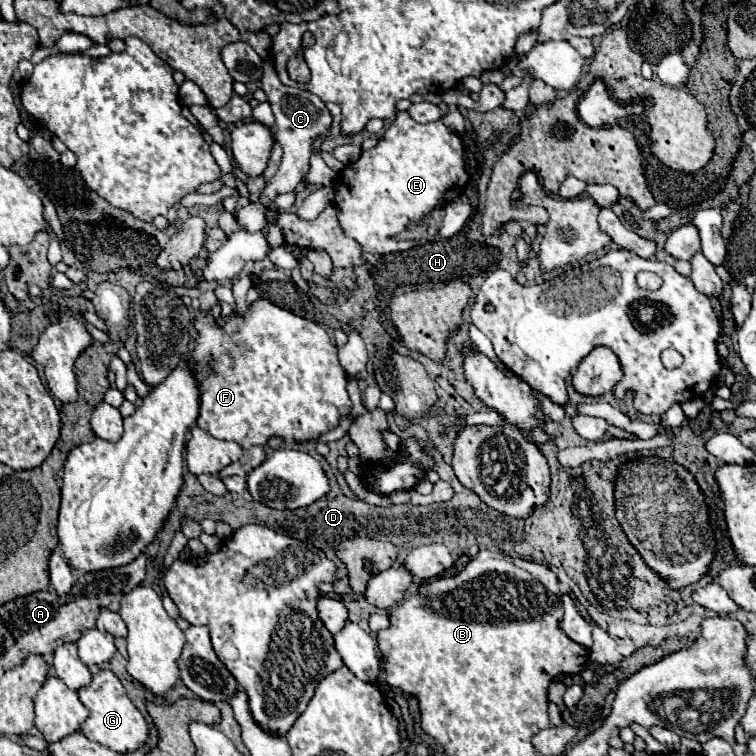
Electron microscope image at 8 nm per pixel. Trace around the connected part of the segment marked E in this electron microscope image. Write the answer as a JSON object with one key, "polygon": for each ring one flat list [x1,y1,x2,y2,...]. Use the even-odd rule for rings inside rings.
{"polygon":[[398,112,396,120,392,126,384,132,384,136,378,140,378,144,366,152,362,152,360,160,348,164,340,176,334,180,334,190,336,190,336,206,340,208,338,220,340,226,348,236,352,236,364,252,372,254,390,254,390,252,402,252,418,242,414,240,392,240,398,232,406,230,412,220,418,220,420,216,428,214,436,206,446,206,454,196,462,194,470,176,464,166,464,146,462,138,446,128,440,120,428,122,428,124,418,124,414,122,408,112]]}

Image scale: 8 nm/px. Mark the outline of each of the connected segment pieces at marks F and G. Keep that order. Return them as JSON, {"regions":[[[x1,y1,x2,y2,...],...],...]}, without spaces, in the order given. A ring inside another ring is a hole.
{"regions":[[[266,298,252,302,244,314,232,312,226,316,224,326,218,326,220,316,220,304,214,304,208,312,200,310,194,316,194,348,184,354,184,362,188,362,200,392,200,414,196,426,220,440,234,440,242,448,254,444,264,446,274,436,284,442,304,444,316,442,338,424,340,414,346,414,352,408,346,392,348,376,338,362,338,348,320,324,294,316]],[[100,670,98,674,94,674,92,682,78,690,78,696,80,696,80,702,90,710,90,716,80,726,80,732,88,740,98,742,106,748,112,748,114,752,120,752,120,754,134,752,146,742,146,738,148,738,146,720,136,710,132,700,126,696,124,686,120,684,120,680,110,670]]]}

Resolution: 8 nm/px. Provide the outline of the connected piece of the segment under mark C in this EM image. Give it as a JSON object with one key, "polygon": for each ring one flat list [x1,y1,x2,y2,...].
{"polygon":[[264,62,260,82,262,82,262,90,268,96,272,112,276,116,276,124,278,124,276,140,282,146,284,154,282,154,282,162,280,162,276,174,266,182,260,198,256,202,248,202,248,204,244,204,242,208,236,210,236,224,244,232,258,232,258,230,262,230,264,224,266,224,266,208,274,202,274,198,278,194,284,194,284,192,294,192,294,188,298,186,298,182,302,180,302,176,310,168,310,164,308,164,308,158,312,154,310,144,320,134,326,134,330,130,330,126,332,126,332,116,326,110,326,104,318,96,314,96,314,94,310,94,306,90,290,88,290,86,280,84,280,80,276,76,276,70,274,70,274,66,270,62]]}

